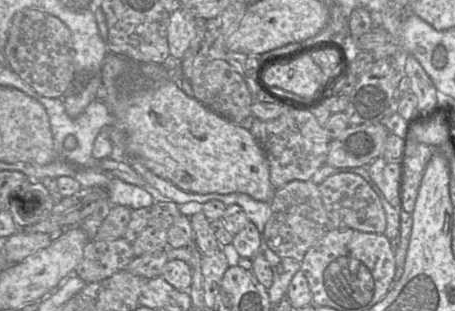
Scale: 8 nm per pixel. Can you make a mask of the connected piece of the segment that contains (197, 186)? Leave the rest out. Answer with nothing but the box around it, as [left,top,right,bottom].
[98,78,276,201]

